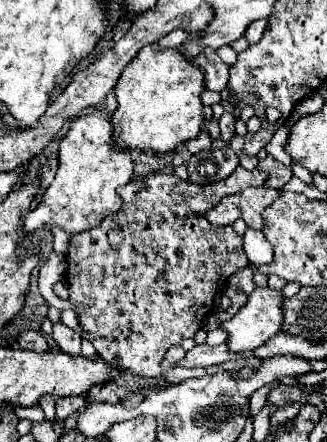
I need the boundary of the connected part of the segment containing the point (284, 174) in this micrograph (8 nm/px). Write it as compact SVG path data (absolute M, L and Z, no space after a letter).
M268 156L266 160L262 160L262 162L258 164L258 170L262 170L262 172L266 172L266 174L268 174L268 178L266 178L264 186L276 188L276 190L282 190L282 188L284 188L284 184L292 178L292 172L290 172L286 166L278 164L272 156Z

